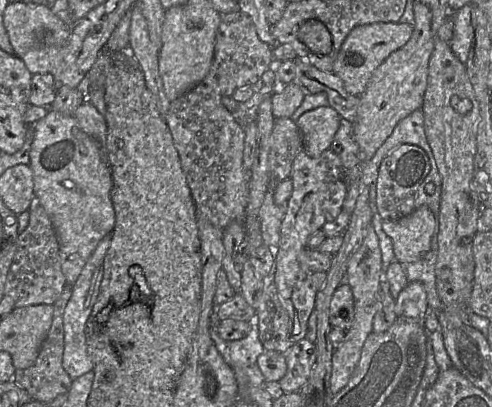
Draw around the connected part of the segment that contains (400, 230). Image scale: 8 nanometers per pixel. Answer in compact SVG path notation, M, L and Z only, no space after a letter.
M422 205L399 220L382 219L382 227L393 242L395 259L400 263L416 262L430 250L435 216Z

